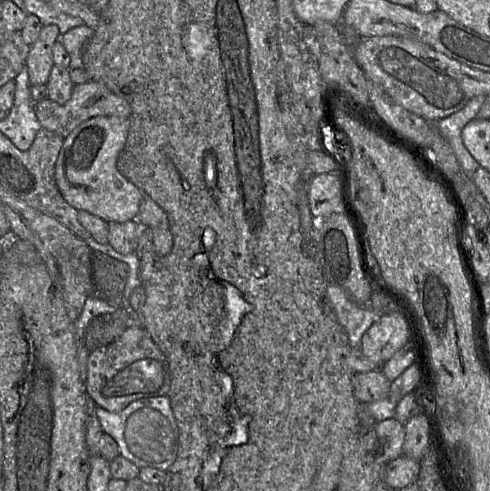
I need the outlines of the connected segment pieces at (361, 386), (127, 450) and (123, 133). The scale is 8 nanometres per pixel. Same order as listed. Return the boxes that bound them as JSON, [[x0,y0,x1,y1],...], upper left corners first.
[[352,369,390,403],[96,396,179,471],[55,116,144,223]]

